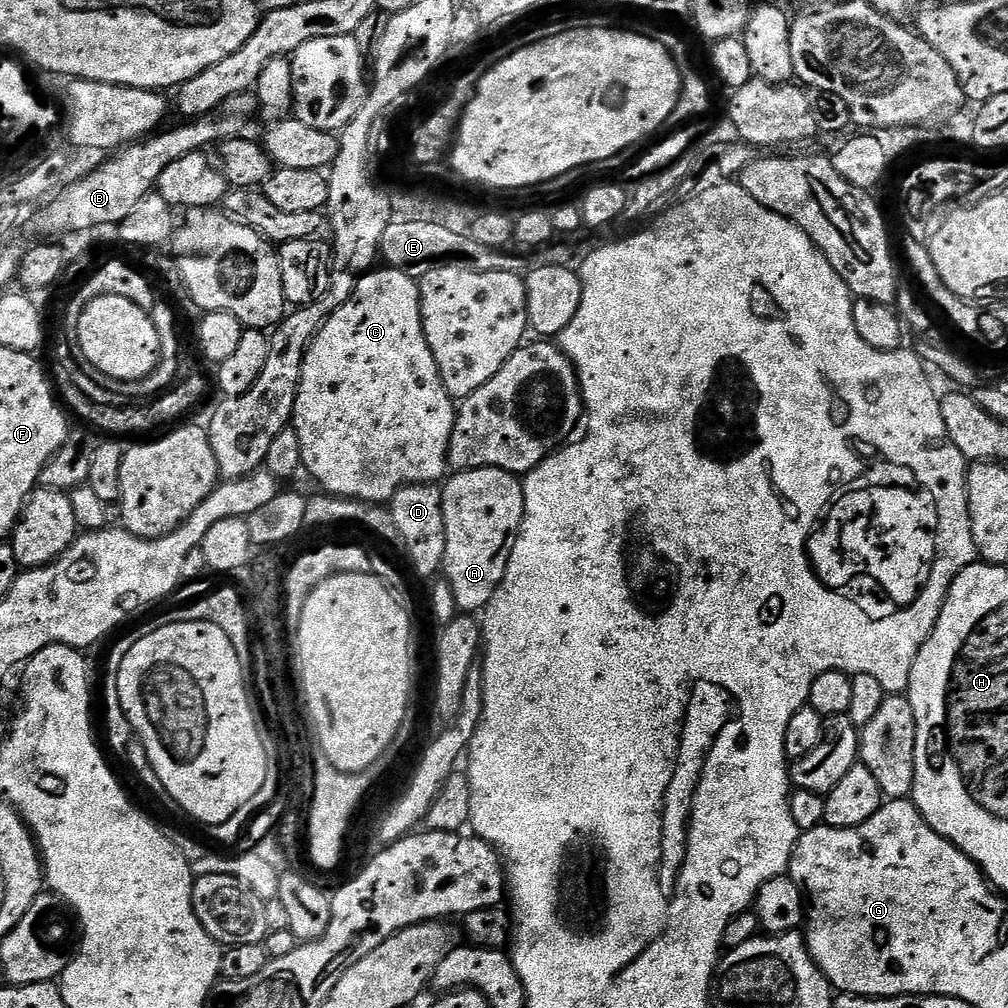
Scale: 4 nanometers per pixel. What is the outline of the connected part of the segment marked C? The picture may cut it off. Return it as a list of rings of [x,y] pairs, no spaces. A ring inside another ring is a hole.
[[[377,267],[360,277],[354,294],[318,330],[318,334],[308,341],[308,349],[302,362],[302,378],[298,386],[298,394],[292,411],[291,427],[298,434],[298,443],[302,446],[302,468],[309,472],[325,493],[334,496],[345,496],[351,500],[369,500],[372,504],[384,504],[391,501],[392,496],[407,484],[436,484],[445,479],[444,472],[449,471],[448,447],[456,421],[457,405],[454,398],[446,390],[442,382],[442,374],[438,370],[438,362],[428,349],[424,327],[420,321],[420,285],[413,277],[396,268]]]

